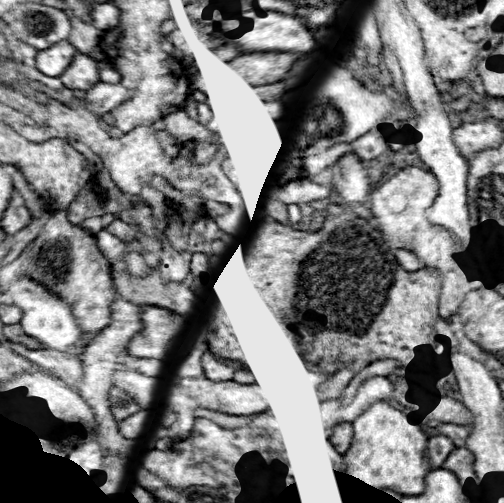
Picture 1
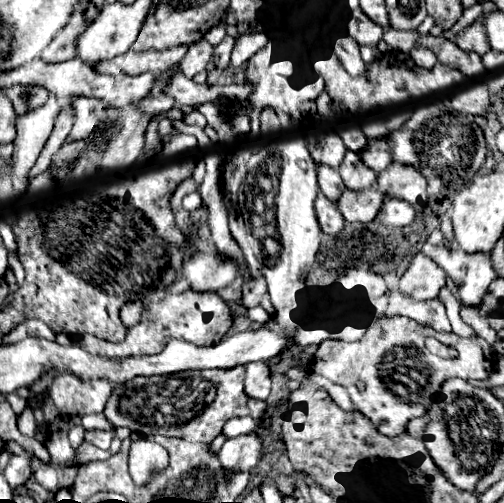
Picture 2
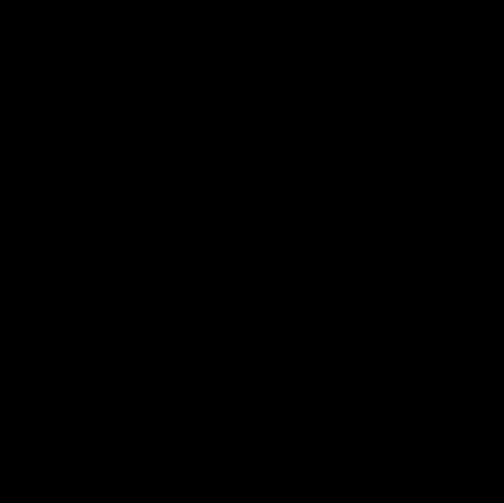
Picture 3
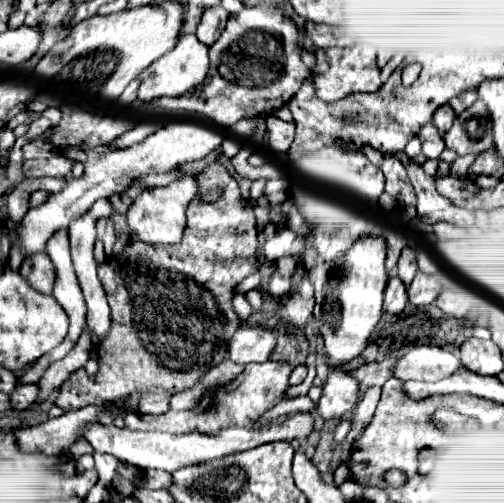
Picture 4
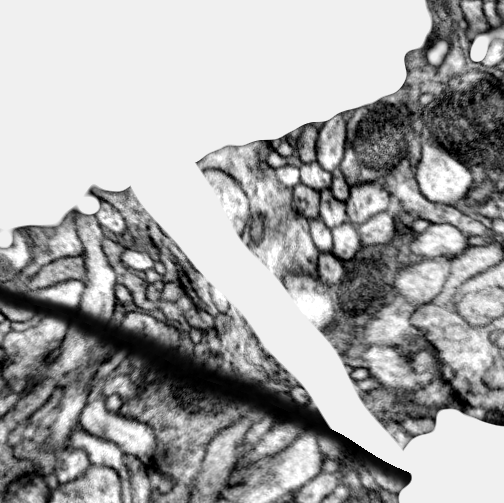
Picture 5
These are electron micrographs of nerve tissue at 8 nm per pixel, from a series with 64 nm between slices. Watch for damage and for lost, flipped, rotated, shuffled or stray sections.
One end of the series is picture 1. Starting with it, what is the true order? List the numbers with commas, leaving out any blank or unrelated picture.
1, 2, 4, 5

